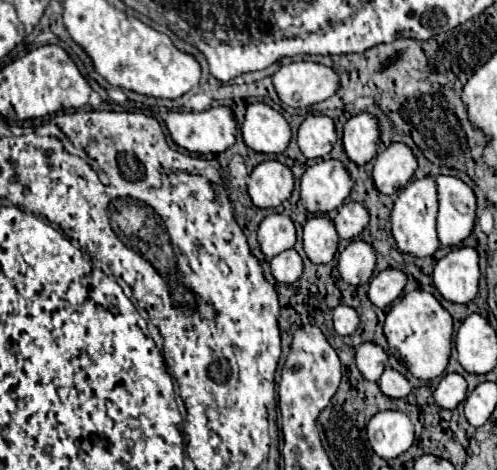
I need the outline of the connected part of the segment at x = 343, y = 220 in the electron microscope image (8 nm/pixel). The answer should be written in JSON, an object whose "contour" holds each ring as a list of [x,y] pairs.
{"contour":[[[346,202],[344,206],[338,208],[338,216],[334,218],[340,238],[346,240],[356,238],[368,226],[368,222],[370,222],[370,214],[360,202]]]}

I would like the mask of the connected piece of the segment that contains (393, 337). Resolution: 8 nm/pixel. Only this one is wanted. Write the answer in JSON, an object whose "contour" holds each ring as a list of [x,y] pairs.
{"contour":[[[424,290],[404,294],[392,304],[384,322],[384,334],[390,348],[400,354],[400,360],[406,364],[406,368],[420,380],[432,380],[444,374],[452,352],[452,332],[452,316],[430,292]]]}

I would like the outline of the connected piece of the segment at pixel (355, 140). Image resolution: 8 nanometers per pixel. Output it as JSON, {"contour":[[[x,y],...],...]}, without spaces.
{"contour":[[[362,112],[352,116],[344,126],[344,148],[352,162],[358,166],[370,162],[376,156],[380,142],[380,130],[376,116]]]}

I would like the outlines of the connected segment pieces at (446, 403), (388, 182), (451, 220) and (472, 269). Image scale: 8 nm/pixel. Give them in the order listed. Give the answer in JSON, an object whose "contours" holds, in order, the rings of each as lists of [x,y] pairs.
{"contours":[[[[456,372],[446,374],[440,380],[440,384],[438,384],[436,392],[434,392],[436,404],[442,406],[442,408],[448,408],[448,410],[456,408],[458,404],[462,404],[466,400],[466,388],[468,388],[468,384],[466,384],[464,376],[460,376]]],[[[394,142],[376,156],[374,184],[382,194],[396,194],[410,182],[416,168],[418,162],[412,148],[402,142]]],[[[438,176],[438,238],[442,246],[456,246],[470,236],[476,220],[476,194],[456,176]]],[[[454,248],[444,258],[440,258],[434,266],[434,284],[438,292],[456,304],[470,302],[478,294],[480,280],[480,258],[476,248]]]]}

